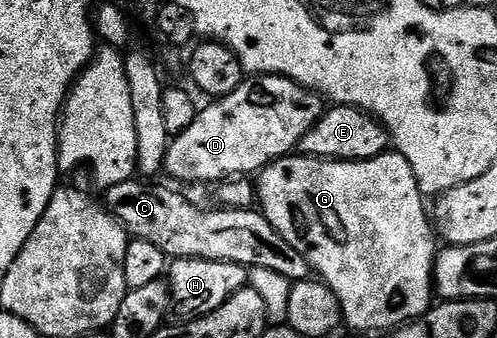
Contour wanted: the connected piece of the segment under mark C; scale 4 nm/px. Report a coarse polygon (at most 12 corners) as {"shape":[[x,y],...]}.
{"shape":[[131,178],[105,207],[133,239],[176,260],[232,262],[311,279],[261,211],[201,212]]}

